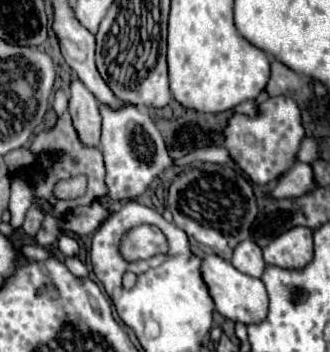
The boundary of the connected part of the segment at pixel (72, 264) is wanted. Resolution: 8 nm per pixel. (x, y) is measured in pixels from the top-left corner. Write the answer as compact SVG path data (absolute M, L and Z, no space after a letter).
M78 257L65 258L64 263L68 270L76 277L88 276L86 265L82 261L80 261Z

